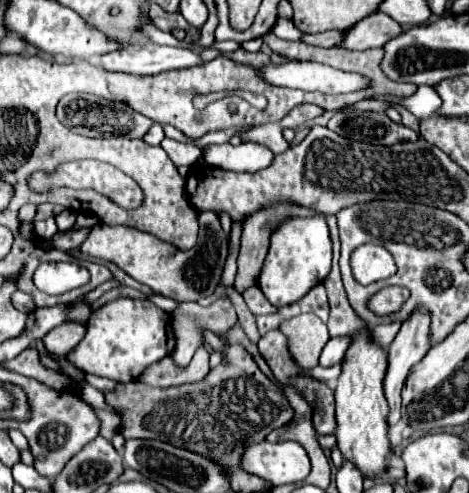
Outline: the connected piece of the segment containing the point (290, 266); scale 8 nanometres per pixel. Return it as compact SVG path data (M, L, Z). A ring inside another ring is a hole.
M323 215L315 217L293 217L279 223L271 233L269 253L259 273L259 287L269 302L285 306L299 301L311 287L321 283L331 269L331 239Z

